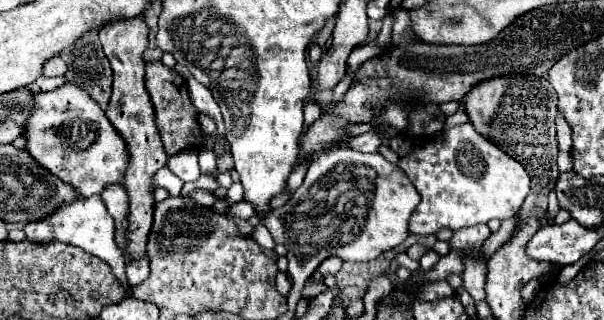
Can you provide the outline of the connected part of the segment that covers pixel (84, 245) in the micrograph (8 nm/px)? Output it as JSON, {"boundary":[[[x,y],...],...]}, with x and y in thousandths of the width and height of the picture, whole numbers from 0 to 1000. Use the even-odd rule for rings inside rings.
{"boundary":[[[152,609],[152,616],[129,616],[119,634],[106,634],[103,647],[96,647],[89,666],[76,672],[73,684],[53,691],[40,709],[40,728],[46,728],[46,747],[60,747],[66,759],[76,759],[76,747],[93,747],[113,766],[126,766],[132,778],[139,778],[149,797],[159,797],[162,809],[175,816],[192,866],[192,878],[199,884],[199,897],[209,909],[209,928],[219,928],[219,903],[212,891],[209,872],[209,809],[202,797],[202,784],[195,778],[192,753],[189,753],[189,684],[182,678],[172,628],[166,609]]]}

